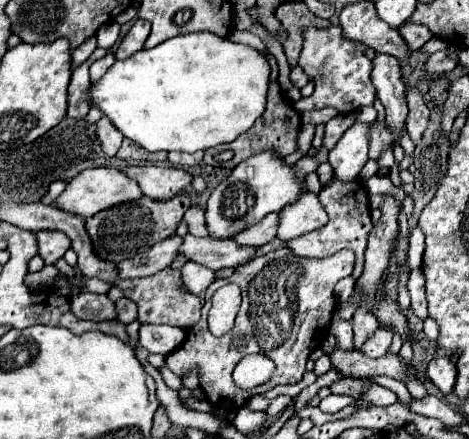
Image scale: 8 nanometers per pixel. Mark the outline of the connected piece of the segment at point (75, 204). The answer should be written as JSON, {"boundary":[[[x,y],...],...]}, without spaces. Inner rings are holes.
{"boundary":[[[91,168],[81,174],[77,174],[65,188],[65,192],[55,200],[55,206],[59,206],[65,212],[77,214],[81,218],[91,218],[99,210],[105,210],[109,206],[117,206],[121,202],[133,202],[137,198],[143,198],[141,188],[135,180],[131,180],[127,174],[115,170],[115,168]]]}

